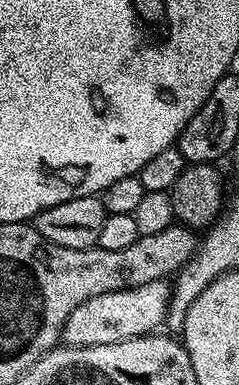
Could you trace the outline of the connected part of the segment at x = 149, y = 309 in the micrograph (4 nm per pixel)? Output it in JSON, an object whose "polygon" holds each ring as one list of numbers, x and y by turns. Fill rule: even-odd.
{"polygon":[[167,278,90,297,90,301,82,301,82,305,78,305,78,309,74,309,70,317,66,317,63,342,70,347,89,347,114,345,118,341,126,341,139,335,151,335,165,326,171,300,172,283]]}

